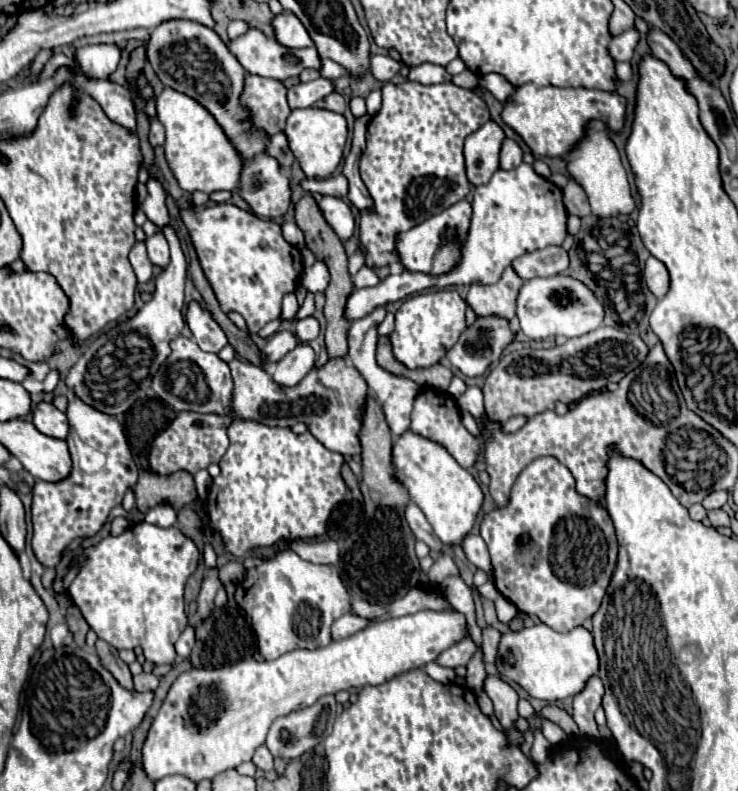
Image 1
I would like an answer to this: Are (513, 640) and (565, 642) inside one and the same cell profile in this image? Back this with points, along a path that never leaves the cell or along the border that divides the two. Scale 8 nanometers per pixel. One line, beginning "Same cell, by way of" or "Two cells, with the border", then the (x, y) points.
Same cell, by way of (539, 656)

